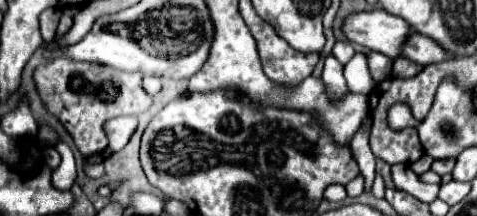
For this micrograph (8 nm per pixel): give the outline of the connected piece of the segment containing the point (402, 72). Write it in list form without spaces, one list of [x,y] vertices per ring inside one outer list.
[[[395,59],[395,63],[393,63],[393,75],[399,77],[399,79],[415,77],[415,75],[419,75],[421,71],[423,71],[421,65],[415,65],[415,63],[407,61],[407,59]]]

